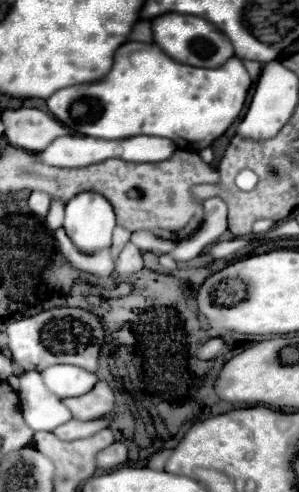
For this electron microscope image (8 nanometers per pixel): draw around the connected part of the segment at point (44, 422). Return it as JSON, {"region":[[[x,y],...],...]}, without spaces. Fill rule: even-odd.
{"region":[[[35,386],[34,395],[20,396],[23,417],[37,431],[52,431],[60,423],[66,423],[72,415],[62,401],[48,393],[45,386]]]}

